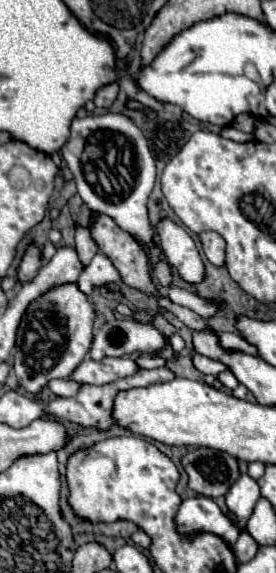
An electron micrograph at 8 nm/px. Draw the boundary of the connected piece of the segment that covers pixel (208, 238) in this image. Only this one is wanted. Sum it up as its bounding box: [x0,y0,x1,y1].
[200,232,226,266]

